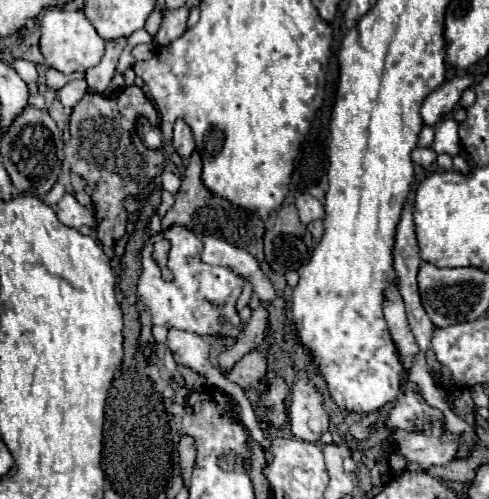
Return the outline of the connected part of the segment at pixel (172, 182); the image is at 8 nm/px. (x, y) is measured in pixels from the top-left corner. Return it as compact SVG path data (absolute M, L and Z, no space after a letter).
M163 172L161 174L161 180L163 180L163 188L165 190L169 190L171 194L175 194L177 190L179 190L179 184L181 184L181 180L179 180L179 176L175 176L173 172Z

